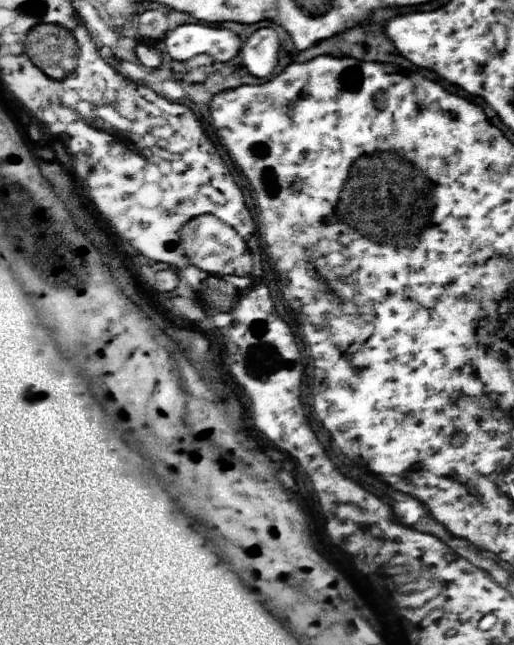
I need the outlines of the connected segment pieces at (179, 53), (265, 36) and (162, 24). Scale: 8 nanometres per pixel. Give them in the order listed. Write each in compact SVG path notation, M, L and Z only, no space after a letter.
M179 25L165 37L165 51L175 61L187 61L199 53L211 55L215 61L229 61L239 53L241 41L233 31L213 25Z
M273 27L257 29L241 47L243 65L255 77L269 77L277 65L279 49L279 35Z
M145 11L139 15L139 33L145 41L157 41L167 33L167 17L161 11Z

